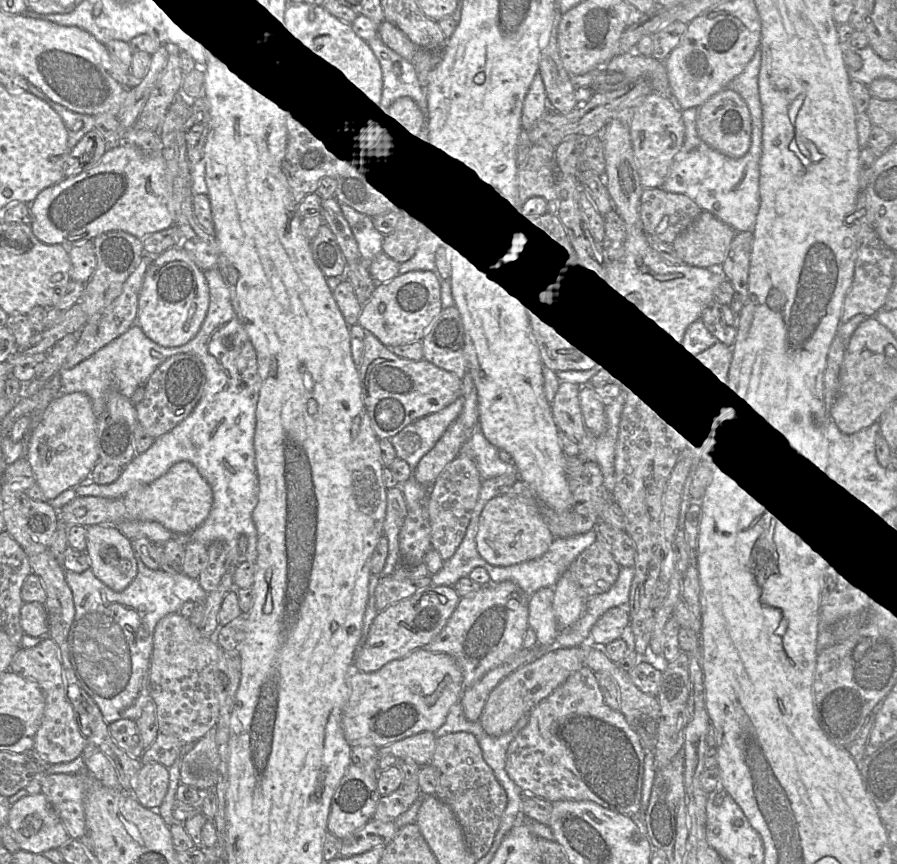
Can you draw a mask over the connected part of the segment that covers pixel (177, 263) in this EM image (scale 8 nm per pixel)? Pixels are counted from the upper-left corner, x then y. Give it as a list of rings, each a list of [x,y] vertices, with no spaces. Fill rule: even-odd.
[[[181,248],[153,256],[141,286],[136,325],[144,334],[163,347],[178,347],[199,332],[210,302],[209,289],[201,270]]]

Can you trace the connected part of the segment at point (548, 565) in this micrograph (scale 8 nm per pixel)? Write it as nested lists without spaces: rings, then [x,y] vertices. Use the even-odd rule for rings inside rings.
[[[590,530],[584,534],[575,535],[566,539],[554,539],[548,551],[537,559],[506,567],[486,567],[486,571],[490,576],[491,582],[500,583],[511,581],[518,585],[527,597],[529,597],[541,588],[553,588],[560,577],[570,569],[576,558],[596,540],[595,530]]]

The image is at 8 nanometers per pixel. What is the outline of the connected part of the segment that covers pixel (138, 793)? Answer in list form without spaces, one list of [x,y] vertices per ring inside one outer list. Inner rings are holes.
[[[159,763],[142,764],[131,786],[131,795],[144,807],[158,808],[169,786],[169,771]]]

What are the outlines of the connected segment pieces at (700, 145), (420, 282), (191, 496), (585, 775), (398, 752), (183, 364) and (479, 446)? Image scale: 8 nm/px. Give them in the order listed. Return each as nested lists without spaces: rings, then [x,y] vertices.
[[[758,49],[744,70],[727,86],[744,99],[750,112],[751,145],[747,153],[735,159],[713,149],[698,135],[698,108],[681,110],[685,126],[684,144],[673,157],[661,186],[667,192],[686,195],[703,211],[710,212],[735,232],[752,232],[759,210],[759,161],[762,152],[762,107],[758,87],[760,66],[761,51]]]
[[[409,271],[389,282],[377,283],[369,300],[362,306],[358,324],[391,348],[421,341],[442,311],[440,283],[434,271]]]
[[[180,461],[155,481],[136,486],[118,499],[76,496],[56,511],[57,519],[67,528],[75,525],[116,525],[125,520],[137,520],[158,522],[177,534],[189,534],[205,521],[212,503],[213,492],[207,481],[193,464]]]
[[[583,666],[529,712],[527,724],[509,744],[505,768],[523,794],[532,794],[551,803],[592,801],[613,812],[633,817],[640,812],[644,758],[645,750],[636,729],[619,710],[613,710],[605,703],[596,674]]]
[[[425,731],[377,748],[377,752],[379,755],[391,754],[397,759],[411,759],[423,767],[431,763],[435,744],[436,735]]]
[[[188,353],[169,357],[152,373],[144,384],[142,400],[135,405],[138,423],[152,437],[171,431],[194,410],[205,384],[205,369],[201,360]]]
[[[477,428],[461,447],[459,454],[466,454],[475,461],[482,480],[498,476],[517,476],[516,466],[503,462],[498,453],[499,449]]]

